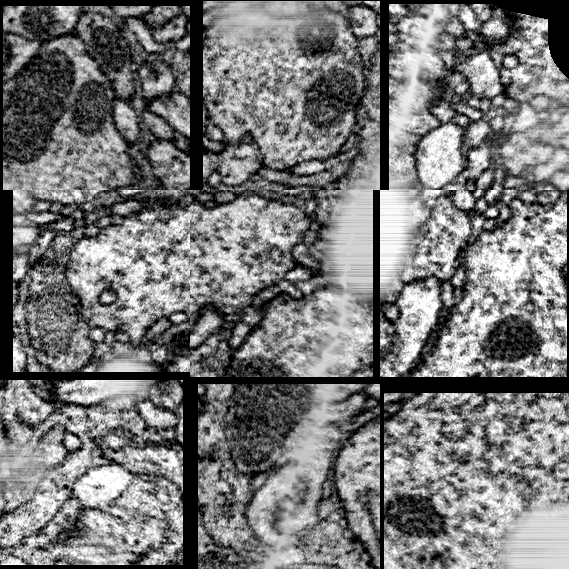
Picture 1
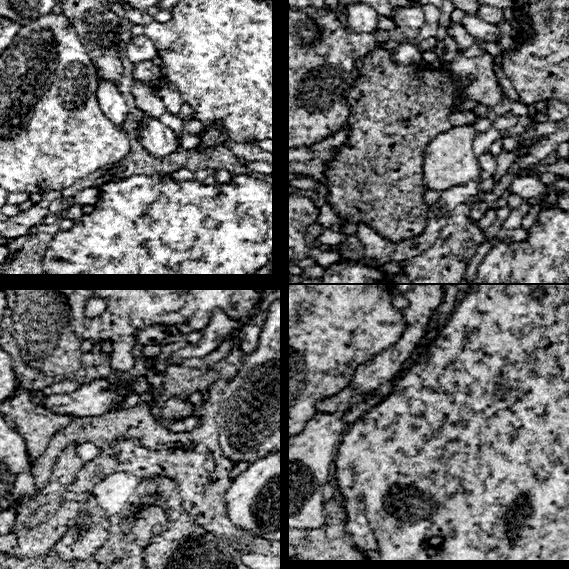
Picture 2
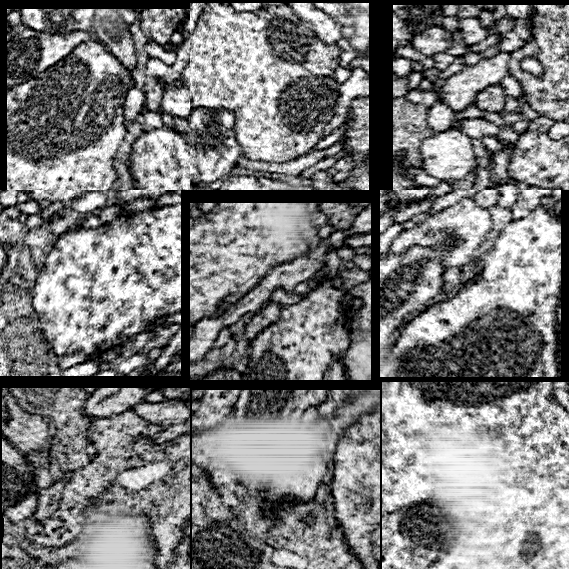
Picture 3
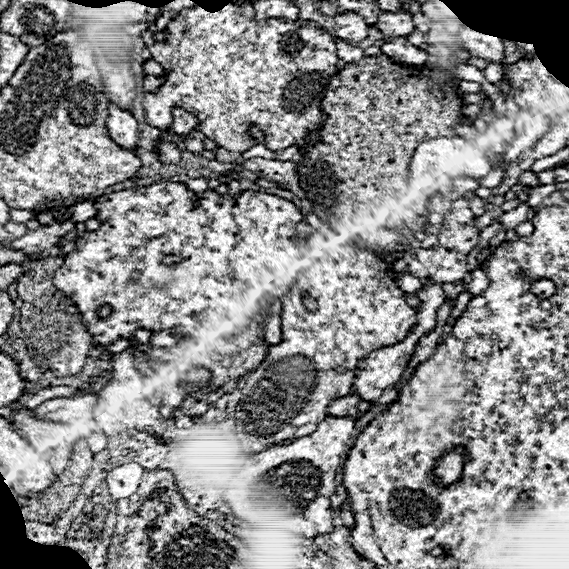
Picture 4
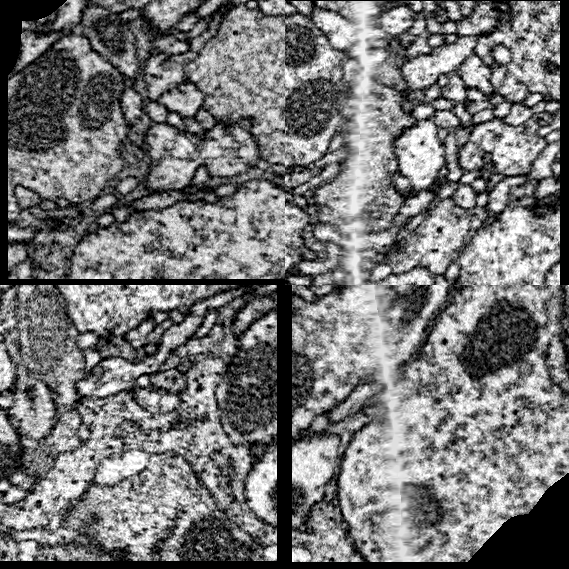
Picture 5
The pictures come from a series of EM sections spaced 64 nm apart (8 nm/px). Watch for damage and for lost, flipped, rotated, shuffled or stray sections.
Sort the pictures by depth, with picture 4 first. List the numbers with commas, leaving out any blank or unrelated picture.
4, 2, 1, 5, 3

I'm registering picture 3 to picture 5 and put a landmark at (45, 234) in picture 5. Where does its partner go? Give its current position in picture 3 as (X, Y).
(18, 239)

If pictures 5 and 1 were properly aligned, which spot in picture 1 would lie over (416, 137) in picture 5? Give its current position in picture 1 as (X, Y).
(431, 137)

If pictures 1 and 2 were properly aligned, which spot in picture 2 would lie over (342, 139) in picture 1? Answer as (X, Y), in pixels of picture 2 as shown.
(339, 128)

